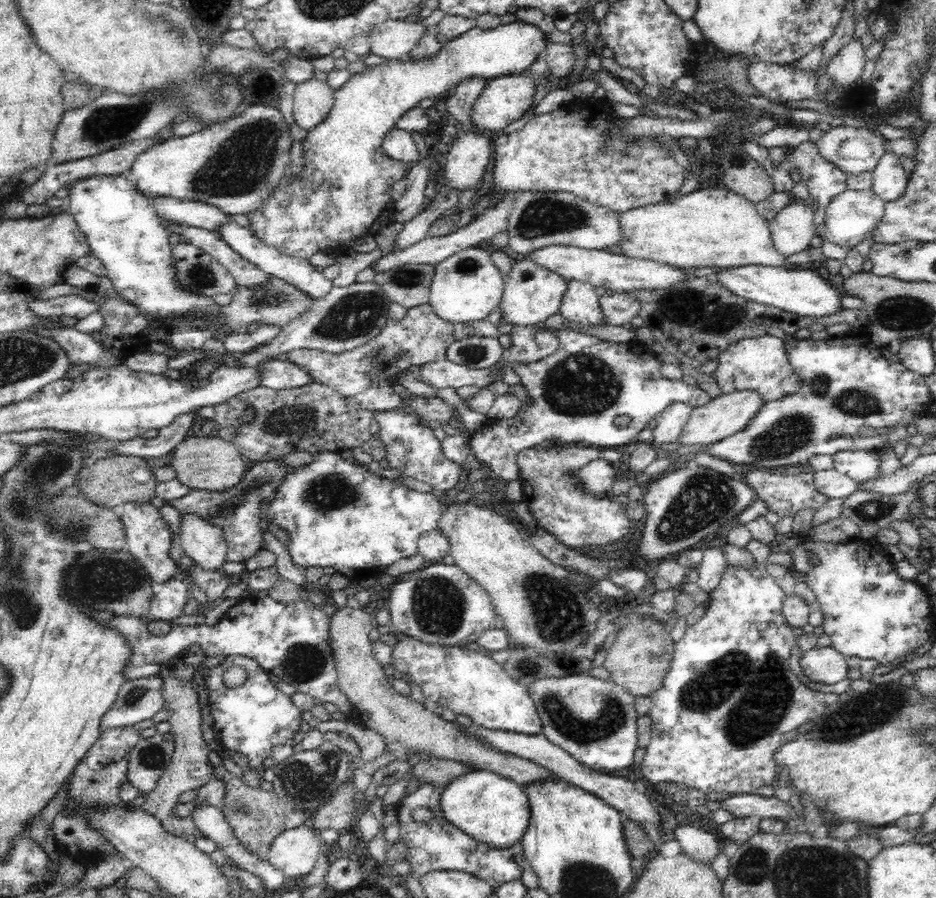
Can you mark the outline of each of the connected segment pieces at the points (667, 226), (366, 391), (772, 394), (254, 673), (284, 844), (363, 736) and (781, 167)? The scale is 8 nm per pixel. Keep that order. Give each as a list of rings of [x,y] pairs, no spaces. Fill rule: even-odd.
[[[719,184],[696,189],[674,202],[626,209],[619,212],[617,220],[622,228],[620,250],[632,258],[656,260],[680,268],[780,267],[786,263],[785,257],[773,248],[769,221],[759,215],[755,204]]]
[[[429,303],[419,304],[417,307],[409,308],[401,319],[388,318],[381,331],[372,340],[356,348],[339,353],[300,348],[286,352],[284,358],[304,369],[314,381],[356,400],[365,410],[392,411],[400,409],[400,404],[396,404],[396,398],[399,397],[390,396],[390,392],[386,390],[384,396],[378,396],[376,388],[378,386],[386,388],[390,378],[396,378],[410,366],[422,366],[434,360],[446,359],[446,348],[454,342],[453,332],[454,323],[436,315]]]
[[[768,334],[739,340],[722,351],[718,358],[718,368],[713,372],[722,393],[753,390],[760,393],[767,403],[798,392],[802,388],[801,382],[789,363],[785,343],[782,339]]]
[[[230,655],[218,660],[216,666],[204,674],[204,690],[208,693],[208,704],[210,705],[210,714],[213,716],[215,738],[219,741],[221,749],[234,750],[247,757],[252,770],[263,774],[262,761],[271,756],[271,748],[279,744],[294,744],[294,734],[300,730],[302,719],[300,711],[288,696],[282,693],[275,683],[270,680],[266,670],[262,669],[260,663],[254,660],[254,657]],[[231,666],[241,666],[248,672],[248,679],[240,686],[226,688],[224,684],[224,672]]]
[[[309,826],[288,828],[270,845],[268,860],[287,880],[301,878],[316,868],[315,862],[324,851],[324,841],[319,832]]]
[[[333,716],[328,721],[321,721],[315,728],[324,733],[340,731],[351,736],[360,747],[362,764],[374,760],[377,756],[384,754],[384,750],[386,750],[384,737],[378,731],[368,728],[364,723],[360,724],[352,720],[342,721]]]
[[[808,140],[802,142],[802,144],[796,146],[796,148],[790,148],[790,150],[786,152],[786,158],[784,158],[780,164],[770,162],[770,158],[768,158],[768,149],[754,142],[742,142],[741,152],[750,155],[750,157],[758,161],[760,165],[766,169],[773,183],[774,192],[793,193],[790,172],[792,172],[792,170],[800,172],[804,184],[806,184],[808,190],[810,190],[807,196],[812,196],[812,204],[814,204],[814,222],[816,226],[822,226],[822,224],[824,224],[827,206],[834,200],[834,196],[838,196],[838,194],[842,194],[847,190],[846,179],[848,174],[842,171],[838,165],[826,159],[826,156],[822,155],[820,150],[818,150],[818,144],[812,141]]]

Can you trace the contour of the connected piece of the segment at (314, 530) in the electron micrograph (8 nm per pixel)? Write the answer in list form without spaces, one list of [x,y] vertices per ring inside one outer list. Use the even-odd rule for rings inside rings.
[[[320,452],[316,456],[316,460],[311,462],[308,466],[299,467],[291,471],[288,476],[282,481],[282,484],[277,488],[274,496],[270,500],[270,504],[264,507],[265,517],[264,524],[276,525],[288,533],[290,543],[287,546],[287,550],[294,561],[294,564],[304,569],[308,566],[320,566],[320,568],[326,568],[326,566],[333,566],[337,572],[349,580],[360,581],[364,578],[377,577],[390,564],[394,564],[401,558],[408,558],[413,554],[418,553],[417,544],[419,539],[426,533],[439,529],[439,520],[441,514],[444,512],[444,505],[440,503],[439,494],[436,492],[419,492],[409,487],[406,487],[402,483],[401,479],[392,479],[382,476],[374,476],[370,474],[369,468],[364,465],[360,465],[355,461],[344,460],[338,454],[338,452]]]

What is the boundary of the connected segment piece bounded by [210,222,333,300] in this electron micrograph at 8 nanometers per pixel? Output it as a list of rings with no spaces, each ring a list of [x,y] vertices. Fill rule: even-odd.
[[[230,222],[230,224],[224,224],[224,226],[210,231],[218,233],[218,235],[226,241],[226,244],[230,246],[233,251],[240,254],[242,258],[248,259],[248,261],[255,264],[260,270],[266,272],[266,274],[280,277],[288,281],[290,285],[294,285],[294,287],[298,287],[300,291],[308,293],[308,295],[312,297],[312,300],[326,296],[326,293],[330,292],[330,289],[333,287],[332,281],[328,280],[323,272],[316,271],[309,260],[282,254],[280,251],[266,245],[266,243],[256,238],[256,235],[252,234],[248,227]]]

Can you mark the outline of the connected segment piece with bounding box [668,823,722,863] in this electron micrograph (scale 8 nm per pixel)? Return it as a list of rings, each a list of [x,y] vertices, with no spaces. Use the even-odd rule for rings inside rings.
[[[679,824],[669,831],[669,838],[678,840],[682,852],[698,861],[713,862],[716,855],[722,852],[718,848],[716,834],[703,830],[694,824]]]

